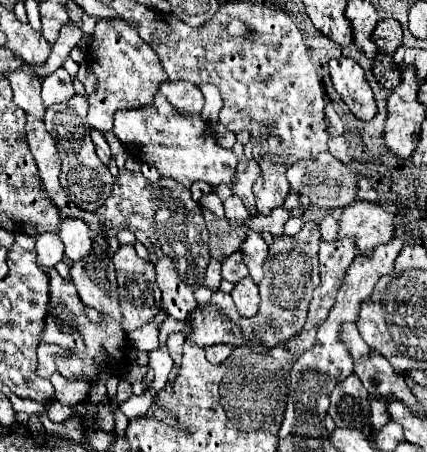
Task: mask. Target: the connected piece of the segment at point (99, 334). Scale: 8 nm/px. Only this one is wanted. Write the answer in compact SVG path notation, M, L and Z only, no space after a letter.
M51 269L47 275L49 275L49 307L45 315L41 341L59 345L61 349L69 353L69 357L63 357L63 355L55 357L57 371L67 381L85 379L87 383L97 383L97 381L107 383L107 379L113 375L123 377L123 373L129 367L129 355L127 355L129 343L127 343L127 333L123 331L123 327L106 314L102 314L100 325L91 323L89 317L85 315L85 309L79 299L79 293L75 291L75 285L63 279L55 269Z

